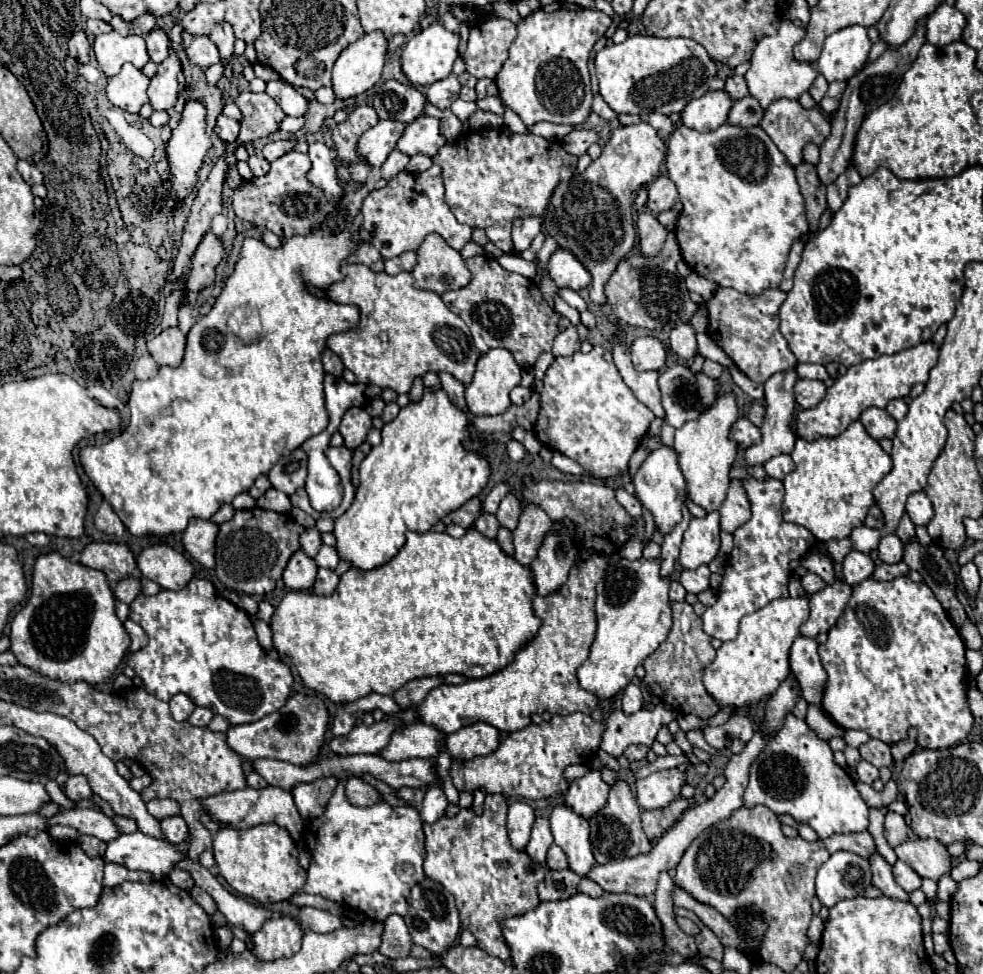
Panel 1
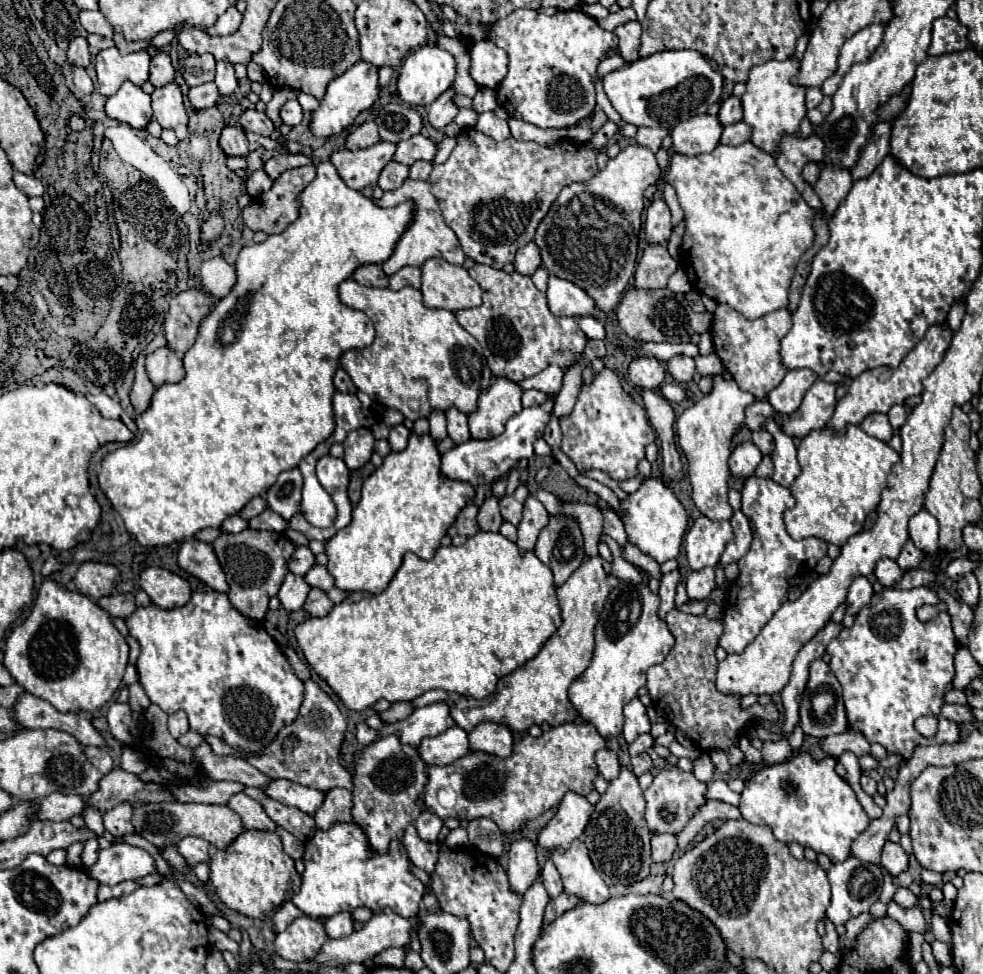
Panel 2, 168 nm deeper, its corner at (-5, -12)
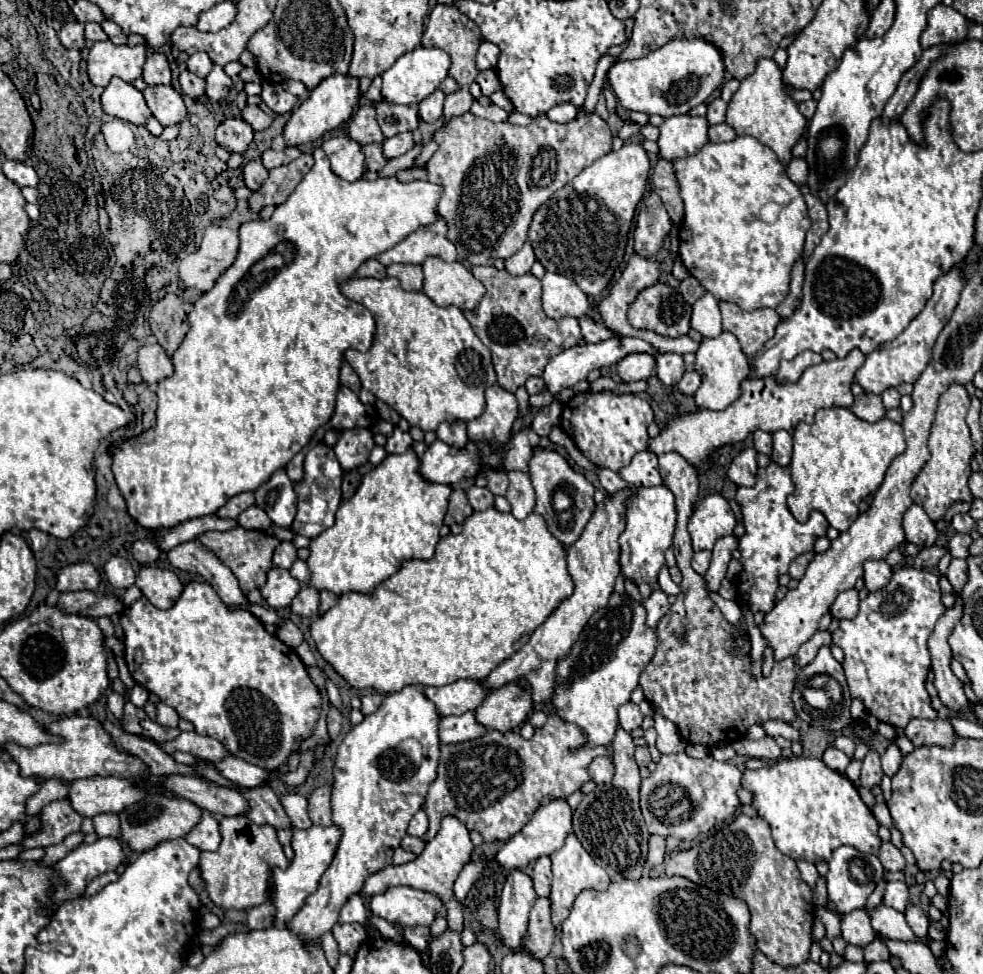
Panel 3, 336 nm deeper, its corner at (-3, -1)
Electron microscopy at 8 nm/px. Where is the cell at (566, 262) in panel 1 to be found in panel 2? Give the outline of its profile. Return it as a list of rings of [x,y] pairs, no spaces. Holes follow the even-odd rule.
[[[549,277],[547,301],[549,311],[555,317],[583,317],[593,315],[595,311],[595,301],[585,291],[581,291],[571,281],[557,277]]]

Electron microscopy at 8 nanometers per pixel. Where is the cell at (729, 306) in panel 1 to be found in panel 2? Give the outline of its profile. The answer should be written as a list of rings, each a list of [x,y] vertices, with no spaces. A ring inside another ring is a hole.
[[[719,303],[713,315],[711,337],[713,337],[715,353],[721,357],[725,369],[733,375],[737,385],[743,391],[753,393],[757,399],[763,399],[771,389],[775,389],[783,381],[787,373],[787,369],[781,365],[779,359],[779,341],[787,335],[789,329],[791,329],[791,313],[787,309],[779,309],[749,321],[733,307]]]

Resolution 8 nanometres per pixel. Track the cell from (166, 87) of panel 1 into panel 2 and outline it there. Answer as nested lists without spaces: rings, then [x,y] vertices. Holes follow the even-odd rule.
[[[169,83],[151,93],[153,117],[163,129],[175,129],[177,125],[187,125],[187,113],[183,105],[183,95],[177,83]]]

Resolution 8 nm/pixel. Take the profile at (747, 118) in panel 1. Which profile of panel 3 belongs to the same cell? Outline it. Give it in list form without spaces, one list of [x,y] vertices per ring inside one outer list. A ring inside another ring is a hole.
[[[727,122],[709,128],[709,140],[711,142],[727,142],[727,140],[733,140],[735,136],[737,136],[735,130]]]

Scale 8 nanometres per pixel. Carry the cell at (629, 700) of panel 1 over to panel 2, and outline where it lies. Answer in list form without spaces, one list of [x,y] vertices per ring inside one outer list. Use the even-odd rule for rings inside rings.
[[[637,697],[625,705],[623,717],[625,717],[623,739],[625,739],[627,743],[633,743],[641,733],[649,733],[651,723],[649,723],[649,717],[647,717],[647,713],[645,713],[643,703],[641,703]]]

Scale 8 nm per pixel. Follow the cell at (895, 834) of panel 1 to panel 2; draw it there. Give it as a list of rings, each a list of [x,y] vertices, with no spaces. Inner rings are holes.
[[[887,841],[881,851],[881,869],[885,869],[891,875],[899,875],[907,871],[907,865],[909,865],[909,857],[901,849],[901,845]]]

